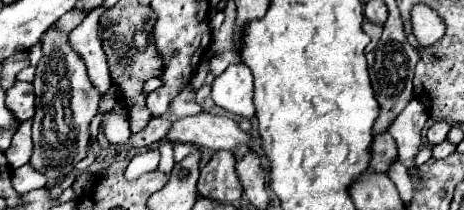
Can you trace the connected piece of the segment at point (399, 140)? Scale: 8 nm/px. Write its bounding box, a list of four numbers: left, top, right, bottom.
[390,99,428,175]

